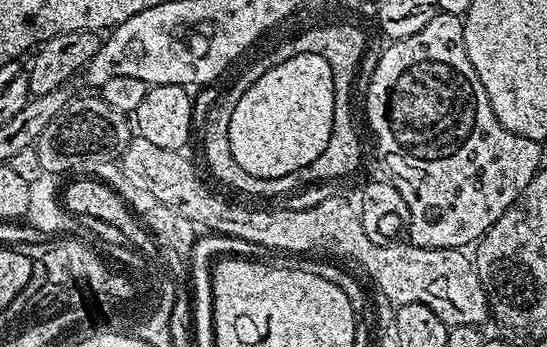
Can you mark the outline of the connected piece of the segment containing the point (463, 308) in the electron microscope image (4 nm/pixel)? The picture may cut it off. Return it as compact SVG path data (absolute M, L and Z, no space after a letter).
M322 198L315 206L302 206L299 210L254 210L250 214L250 228L244 233L244 238L246 242L250 241L252 245L262 246L261 248L266 250L289 252L299 256L323 254L338 260L355 258L366 269L367 276L378 285L377 293L388 296L388 300L394 303L395 307L419 302L424 304L424 308L432 308L432 312L436 312L436 316L440 316L440 320L444 320L448 328L456 324L482 326L490 318L490 305L478 271L474 269L473 261L467 255L466 258L462 255L465 253L461 249L420 248L411 246L406 240L390 240L385 244L374 242L364 232L359 211L355 207L353 210L342 198Z

